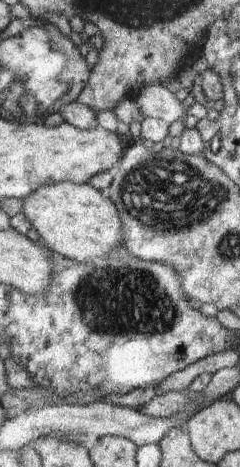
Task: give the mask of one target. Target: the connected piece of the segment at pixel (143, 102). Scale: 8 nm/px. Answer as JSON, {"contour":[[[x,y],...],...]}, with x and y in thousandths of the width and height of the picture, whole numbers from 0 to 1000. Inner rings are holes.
{"contour":[[[667,180],[600,184],[550,212],[567,214],[604,253],[667,253],[704,270],[754,251],[783,248],[729,201]]]}

